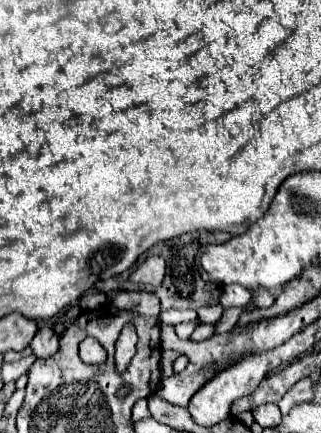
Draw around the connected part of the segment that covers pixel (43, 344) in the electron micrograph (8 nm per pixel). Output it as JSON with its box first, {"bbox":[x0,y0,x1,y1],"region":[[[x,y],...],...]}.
{"bbox":[30,324,58,358],"region":[[[52,324],[40,326],[38,334],[30,342],[30,348],[34,350],[36,358],[50,358],[58,350],[58,334],[52,330]]]}

